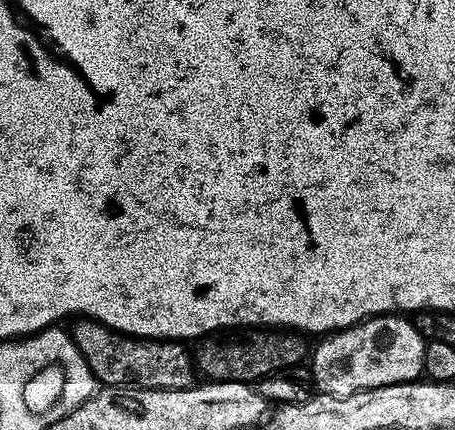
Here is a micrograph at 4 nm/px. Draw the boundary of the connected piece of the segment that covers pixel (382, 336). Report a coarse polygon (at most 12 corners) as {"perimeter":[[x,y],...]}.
{"perimeter":[[398,314],[323,335],[314,388],[347,396],[423,375],[426,340]]}

